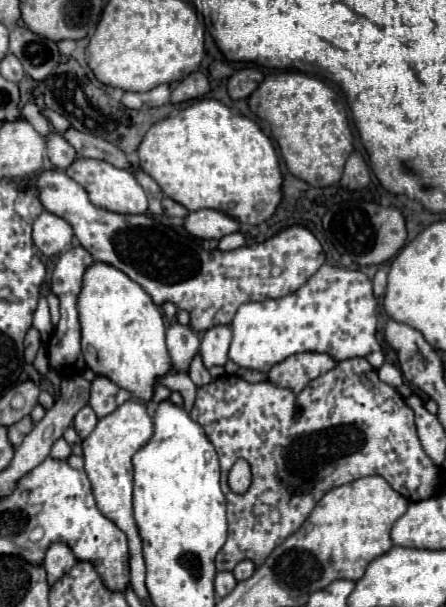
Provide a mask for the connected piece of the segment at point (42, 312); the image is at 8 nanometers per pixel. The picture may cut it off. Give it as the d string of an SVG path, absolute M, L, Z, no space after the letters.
M43 296L39 298L39 306L37 306L37 312L35 312L35 318L33 318L33 326L41 332L41 340L47 344L49 336L53 334L53 326L51 326L51 320L49 320L47 300Z

